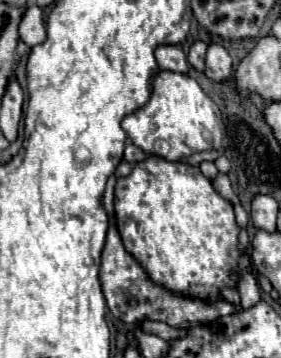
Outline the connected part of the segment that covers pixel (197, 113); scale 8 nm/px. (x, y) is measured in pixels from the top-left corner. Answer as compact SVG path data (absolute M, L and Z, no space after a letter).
M159 72L153 80L153 92L149 102L137 112L125 116L123 130L131 142L141 148L147 156L153 154L153 144L165 140L169 144L169 162L185 162L199 166L209 160L215 162L225 152L225 132L221 115L217 113L215 102L201 90L201 86L191 76L179 76L175 72Z

